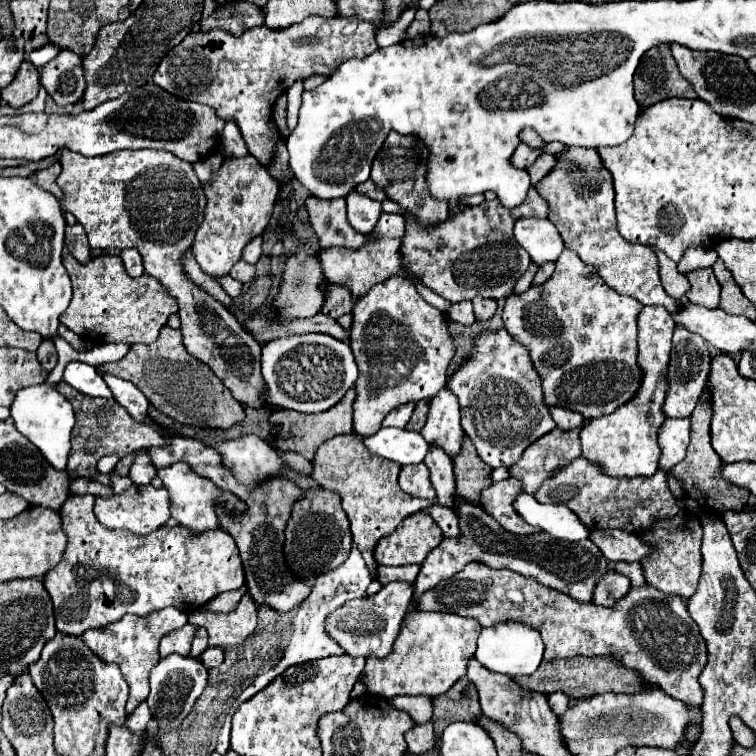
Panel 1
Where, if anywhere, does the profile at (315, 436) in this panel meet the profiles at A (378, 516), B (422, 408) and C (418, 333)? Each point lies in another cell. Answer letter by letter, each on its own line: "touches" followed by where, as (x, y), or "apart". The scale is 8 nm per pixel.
A: touches (329, 440)
B: apart
C: touches (353, 408)

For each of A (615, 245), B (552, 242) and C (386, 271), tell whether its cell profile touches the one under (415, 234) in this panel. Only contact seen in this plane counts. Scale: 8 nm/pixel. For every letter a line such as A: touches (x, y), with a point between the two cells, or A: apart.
A: touches (543, 198)
B: touches (517, 240)
C: touches (413, 272)

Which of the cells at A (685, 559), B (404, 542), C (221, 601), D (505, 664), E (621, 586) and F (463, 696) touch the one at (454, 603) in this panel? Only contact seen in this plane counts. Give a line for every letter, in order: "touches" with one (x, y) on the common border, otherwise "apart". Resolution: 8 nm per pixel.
A: touches (665, 592)
B: apart
C: apart
D: touches (524, 624)
E: touches (617, 600)
F: apart

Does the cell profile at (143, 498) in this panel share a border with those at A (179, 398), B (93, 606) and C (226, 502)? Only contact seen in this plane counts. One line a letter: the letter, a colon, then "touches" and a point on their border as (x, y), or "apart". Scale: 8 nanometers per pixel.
A: apart
B: touches (120, 528)
C: touches (169, 500)

